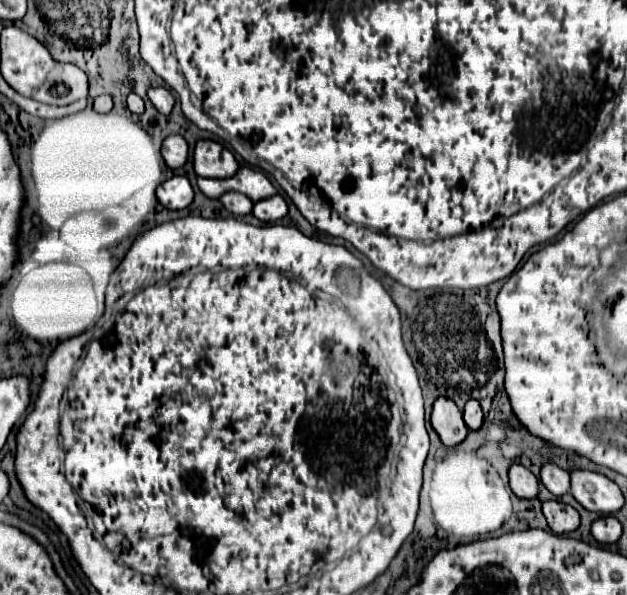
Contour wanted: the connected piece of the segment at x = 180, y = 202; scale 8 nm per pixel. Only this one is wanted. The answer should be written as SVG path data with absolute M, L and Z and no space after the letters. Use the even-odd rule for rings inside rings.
M175 176L157 188L157 198L165 208L181 210L193 202L193 188L185 176Z

